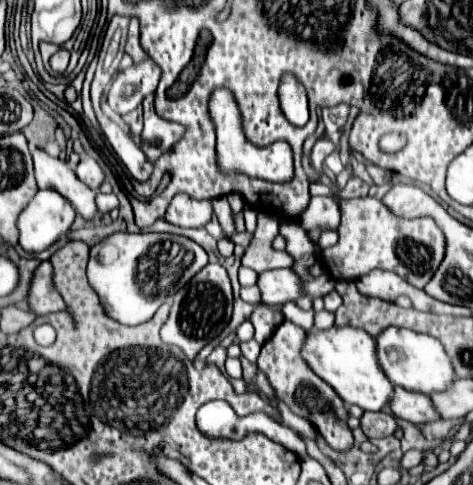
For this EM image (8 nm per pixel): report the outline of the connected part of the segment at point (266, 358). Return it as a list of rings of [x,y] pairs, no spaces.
[[[283,320],[275,334],[263,344],[257,366],[267,374],[271,386],[275,388],[275,394],[281,400],[287,400],[293,412],[305,416],[333,450],[347,452],[353,448],[353,434],[347,426],[347,410],[339,400],[337,392],[327,382],[323,382],[303,360],[301,350],[305,346],[305,340],[307,332],[301,326],[293,324],[291,320]]]

